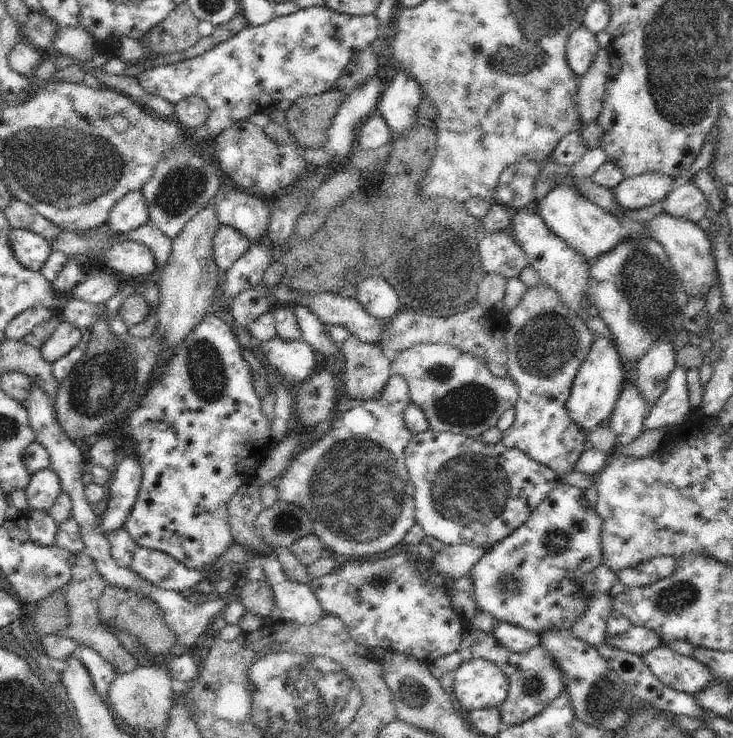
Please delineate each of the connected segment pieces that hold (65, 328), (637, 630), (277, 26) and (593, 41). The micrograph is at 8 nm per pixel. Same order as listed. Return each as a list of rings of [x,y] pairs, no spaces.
[[[62,321],[54,331],[54,334],[44,344],[41,344],[40,354],[52,366],[62,356],[66,356],[72,348],[76,348],[80,340],[81,329]]]
[[[634,626],[624,636],[608,638],[608,635],[606,635],[605,641],[612,648],[636,654],[638,657],[646,656],[646,654],[650,654],[650,650],[659,648],[662,645],[660,636],[654,630]]]
[[[314,6],[298,10],[286,17],[274,18],[258,27],[246,26],[241,32],[234,31],[229,40],[220,42],[204,54],[176,64],[144,70],[136,79],[146,93],[160,96],[174,106],[184,98],[200,96],[211,111],[205,123],[208,135],[216,138],[220,132],[231,128],[236,122],[256,113],[265,113],[272,107],[276,108],[282,100],[294,103],[305,95],[325,94],[334,88],[336,80],[348,66],[348,62],[354,58],[354,54],[369,48],[379,37],[378,18],[375,14],[349,16],[325,6]]]
[[[578,26],[570,34],[565,50],[568,66],[578,79],[582,79],[582,76],[588,73],[588,68],[599,50],[596,34],[592,34],[586,26]]]

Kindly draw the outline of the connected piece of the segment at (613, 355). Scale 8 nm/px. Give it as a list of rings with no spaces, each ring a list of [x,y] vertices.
[[[610,334],[597,335],[592,344],[586,361],[576,372],[576,377],[570,388],[570,398],[566,402],[566,410],[570,414],[570,420],[580,427],[580,430],[588,432],[590,428],[608,421],[614,411],[616,400],[620,398],[624,385],[624,368],[615,342],[612,342]]]

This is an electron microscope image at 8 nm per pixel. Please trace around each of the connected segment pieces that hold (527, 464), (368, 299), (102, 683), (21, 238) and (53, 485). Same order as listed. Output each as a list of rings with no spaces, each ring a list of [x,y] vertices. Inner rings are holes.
[[[428,428],[413,436],[404,454],[406,468],[414,484],[416,522],[427,536],[446,545],[470,544],[484,548],[489,543],[499,544],[528,521],[530,514],[558,483],[554,470],[532,460],[516,448],[504,446],[500,441],[491,444],[479,438],[434,432]]]
[[[370,276],[357,285],[356,299],[370,316],[391,321],[402,309],[398,294],[385,279]]]
[[[81,646],[76,656],[84,664],[86,670],[88,670],[88,674],[90,674],[92,684],[94,684],[98,695],[104,702],[108,703],[108,690],[110,684],[112,684],[112,680],[117,676],[114,673],[112,664],[104,660],[98,652],[95,652],[89,646]]]
[[[12,229],[9,233],[9,240],[12,254],[22,266],[29,270],[42,270],[44,262],[53,252],[50,241],[28,230]]]
[[[49,467],[44,468],[44,470],[32,475],[32,480],[24,492],[30,508],[47,512],[54,506],[56,498],[63,492],[60,476]]]

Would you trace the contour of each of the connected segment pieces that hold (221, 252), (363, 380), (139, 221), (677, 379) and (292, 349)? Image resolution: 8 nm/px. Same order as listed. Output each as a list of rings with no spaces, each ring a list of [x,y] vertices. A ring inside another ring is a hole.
[[[221,225],[213,239],[214,244],[214,262],[218,266],[219,272],[227,271],[242,258],[251,243],[247,236],[241,234],[229,225]]]
[[[355,335],[343,343],[342,353],[346,362],[346,374],[341,380],[343,394],[352,400],[378,398],[393,375],[389,353]]]
[[[128,192],[110,210],[105,227],[112,235],[128,234],[145,226],[148,218],[148,206],[142,192]]]
[[[680,364],[675,366],[668,376],[664,394],[658,398],[658,402],[649,411],[648,418],[644,420],[644,430],[676,426],[686,421],[692,410],[689,402],[688,370]]]
[[[276,336],[261,346],[270,365],[278,370],[286,384],[296,387],[314,375],[318,356],[306,342]]]

